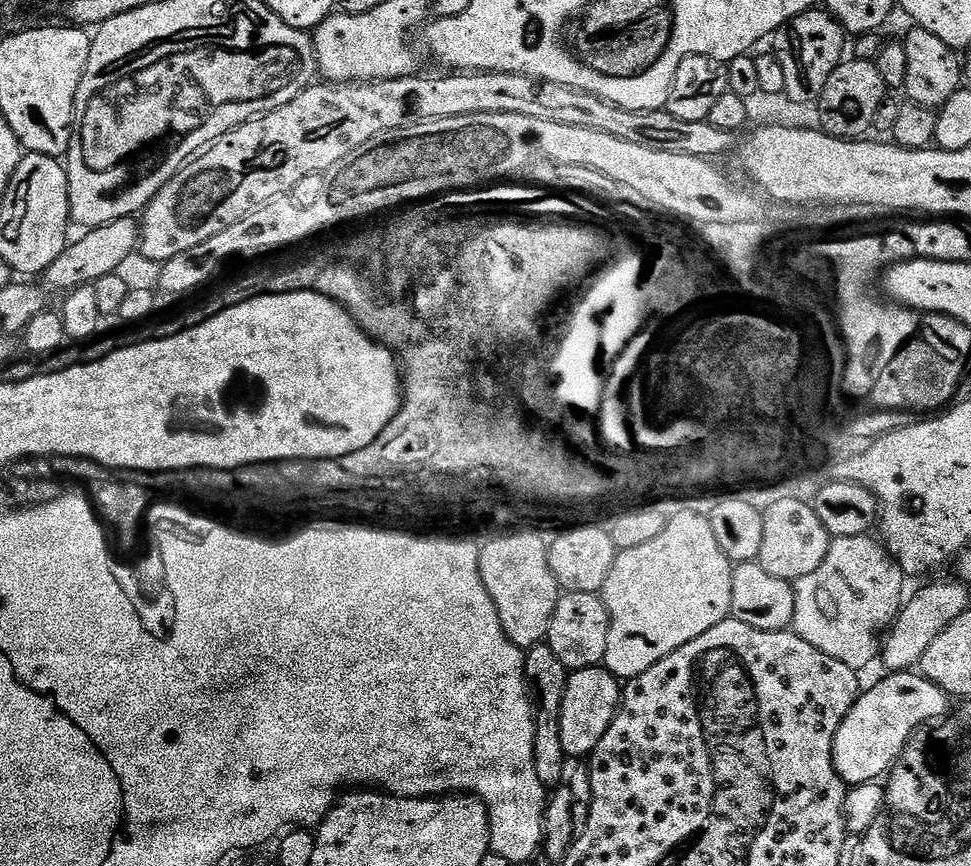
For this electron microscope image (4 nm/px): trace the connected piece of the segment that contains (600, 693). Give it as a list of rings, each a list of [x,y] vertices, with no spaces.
[[[603,666],[578,668],[569,675],[560,711],[560,737],[565,757],[591,757],[598,742],[602,742],[606,730],[610,730],[614,722],[616,711],[620,709],[621,695],[621,681]]]

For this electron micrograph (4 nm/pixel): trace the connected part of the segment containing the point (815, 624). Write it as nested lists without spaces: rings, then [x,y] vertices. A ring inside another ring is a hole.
[[[871,535],[867,536],[837,536],[828,545],[828,553],[822,562],[822,566],[818,566],[818,570],[814,570],[814,574],[806,574],[806,578],[795,581],[794,587],[796,597],[794,598],[794,618],[792,619],[792,628],[802,639],[810,642],[810,646],[818,646],[818,650],[822,650],[822,654],[830,654],[830,658],[838,658],[838,662],[846,662],[846,666],[857,670],[863,670],[872,659],[878,656],[878,636],[876,640],[876,632],[883,633],[885,629],[891,625],[896,619],[901,607],[904,596],[904,583],[906,577],[903,570],[898,566],[898,562],[888,553],[888,549],[884,547],[879,539],[872,540]]]

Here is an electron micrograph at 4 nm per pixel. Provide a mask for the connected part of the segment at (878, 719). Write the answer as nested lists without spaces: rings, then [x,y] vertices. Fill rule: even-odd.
[[[909,670],[885,677],[869,692],[868,689],[861,691],[850,714],[846,714],[842,726],[838,726],[838,734],[834,734],[832,765],[844,779],[845,785],[871,784],[887,777],[913,734],[921,726],[939,721],[950,711],[948,693],[934,682],[924,679],[923,675]]]

